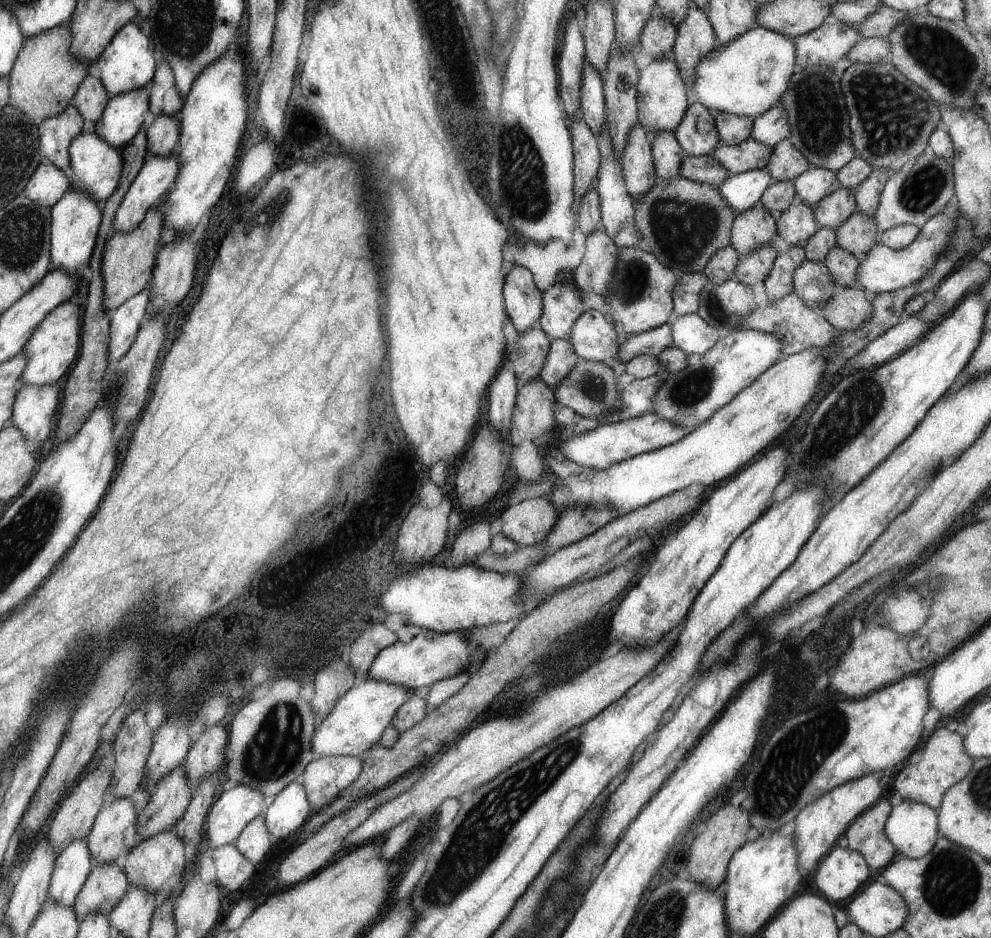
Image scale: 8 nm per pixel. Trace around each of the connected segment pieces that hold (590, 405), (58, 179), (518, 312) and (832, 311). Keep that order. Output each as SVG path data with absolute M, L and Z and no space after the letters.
M581 359L568 376L554 386L554 398L558 405L570 408L579 416L594 419L608 416L612 412L612 406L618 404L618 388L616 388L616 372L604 363Z
M45 160L39 168L36 168L35 175L28 180L24 194L34 204L52 208L70 189L71 179L68 174L56 168L52 162Z
M520 264L508 270L503 298L508 318L519 334L538 326L540 316L543 316L543 292L536 286L530 270Z
M835 285L832 296L819 310L834 328L850 332L854 328L862 328L862 324L870 318L872 303L866 300L862 289Z

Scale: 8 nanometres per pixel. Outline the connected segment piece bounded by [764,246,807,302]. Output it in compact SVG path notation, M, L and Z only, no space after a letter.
M790 246L788 251L776 256L772 269L768 272L764 286L770 302L778 302L793 290L794 270L807 260L806 250L800 246Z

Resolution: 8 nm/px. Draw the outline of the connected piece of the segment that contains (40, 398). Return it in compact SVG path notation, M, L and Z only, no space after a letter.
M58 384L22 386L19 389L10 424L23 433L32 452L38 453L42 442L54 438L60 396L62 390Z

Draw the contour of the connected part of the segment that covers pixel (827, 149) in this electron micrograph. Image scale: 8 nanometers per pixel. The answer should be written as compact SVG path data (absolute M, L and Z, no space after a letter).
M799 68L792 76L791 87L784 92L781 104L788 112L791 144L808 160L809 165L830 169L836 174L856 154L852 148L854 142L850 142L850 114L840 82L832 68Z

